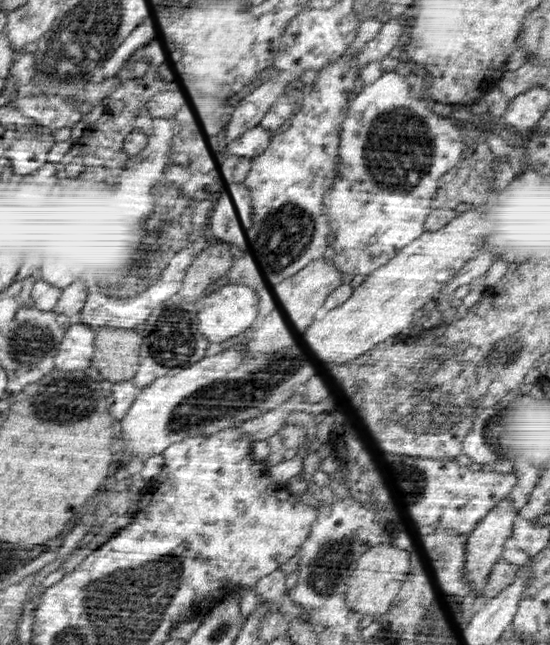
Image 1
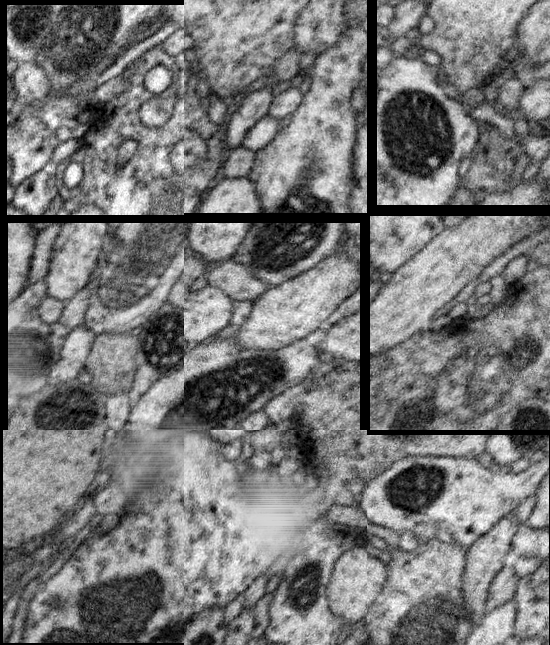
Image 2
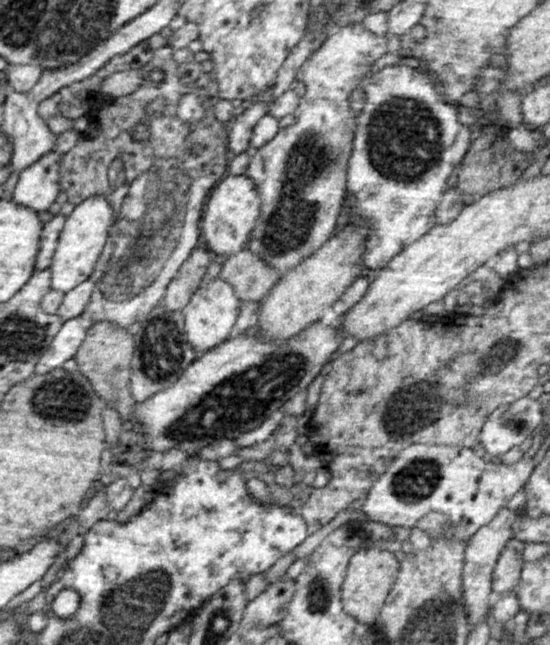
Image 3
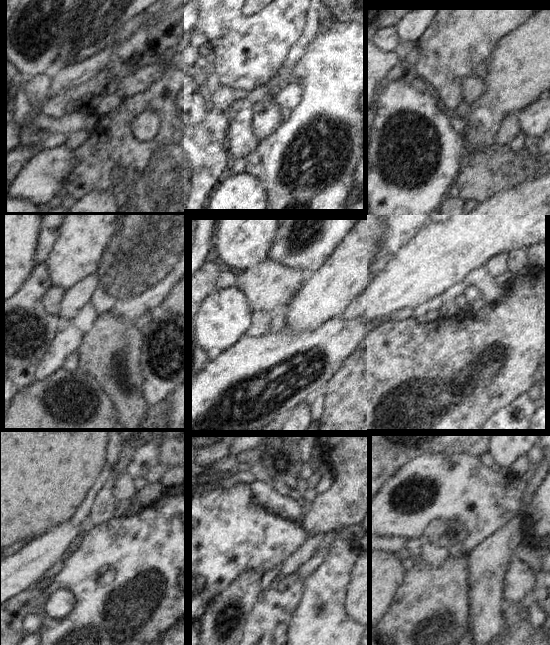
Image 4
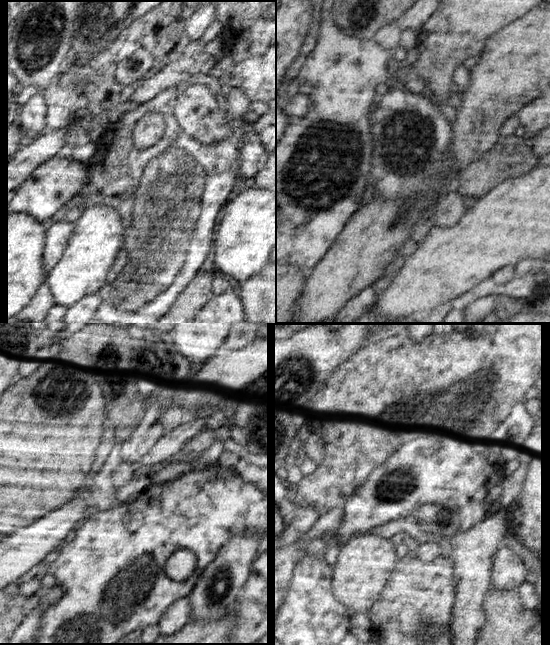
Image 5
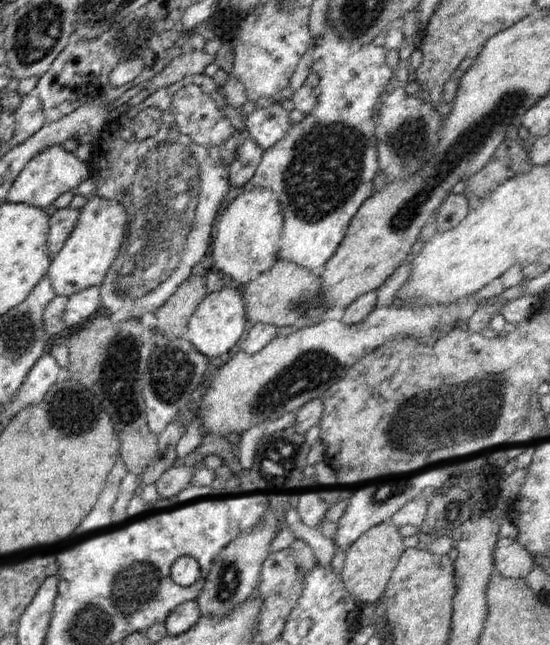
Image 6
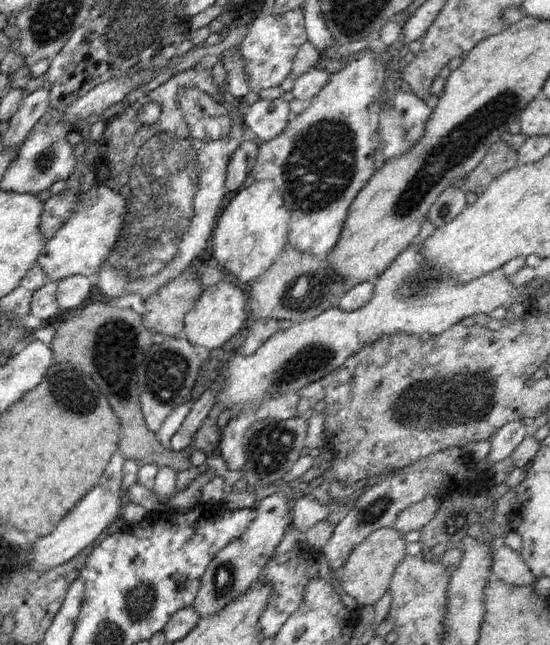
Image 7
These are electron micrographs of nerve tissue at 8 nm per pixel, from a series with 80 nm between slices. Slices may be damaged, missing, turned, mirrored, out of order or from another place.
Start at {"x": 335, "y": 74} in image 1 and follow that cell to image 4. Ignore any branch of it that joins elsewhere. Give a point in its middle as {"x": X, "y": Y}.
{"x": 309, "y": 166}

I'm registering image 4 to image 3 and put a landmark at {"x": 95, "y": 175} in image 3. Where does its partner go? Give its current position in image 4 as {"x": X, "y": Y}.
{"x": 97, "y": 173}

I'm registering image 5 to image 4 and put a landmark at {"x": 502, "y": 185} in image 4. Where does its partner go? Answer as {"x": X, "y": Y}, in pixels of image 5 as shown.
{"x": 501, "y": 181}

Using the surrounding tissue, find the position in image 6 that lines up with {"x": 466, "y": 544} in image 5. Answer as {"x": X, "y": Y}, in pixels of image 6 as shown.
{"x": 469, "y": 535}

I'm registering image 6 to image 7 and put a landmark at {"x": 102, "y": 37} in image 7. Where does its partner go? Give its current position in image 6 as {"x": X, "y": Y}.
{"x": 97, "y": 46}

